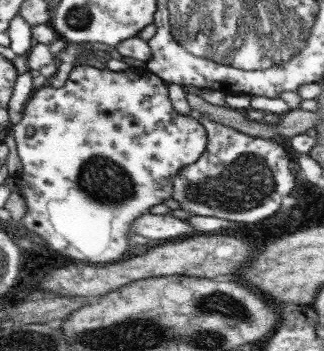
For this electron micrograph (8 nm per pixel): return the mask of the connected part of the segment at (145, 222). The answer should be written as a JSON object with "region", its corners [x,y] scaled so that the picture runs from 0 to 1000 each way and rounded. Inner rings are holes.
{"region":[[[454,610],[429,613],[404,630],[404,658],[432,675],[457,681],[568,681],[580,672],[602,672],[614,658],[586,650],[565,624],[537,621],[519,613]]]}

